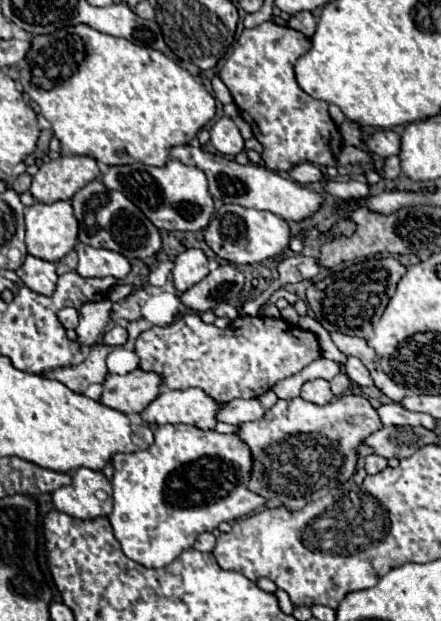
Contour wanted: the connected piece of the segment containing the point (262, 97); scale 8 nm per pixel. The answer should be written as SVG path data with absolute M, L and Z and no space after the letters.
M267 21L259 27L245 29L241 33L231 57L225 61L225 65L221 67L221 73L219 73L221 81L231 91L233 101L235 101L241 117L251 125L255 139L265 147L261 157L265 161L265 167L271 171L279 171L279 173L291 171L295 165L305 163L305 161L315 163L315 165L325 165L325 167L337 167L337 155L343 147L339 127L329 117L327 103L311 99L309 95L305 95L299 89L295 75L293 75L295 61L301 55L305 55L307 51L311 51L311 39L309 37L305 37L303 33L299 33L291 27L281 27L281 25Z

